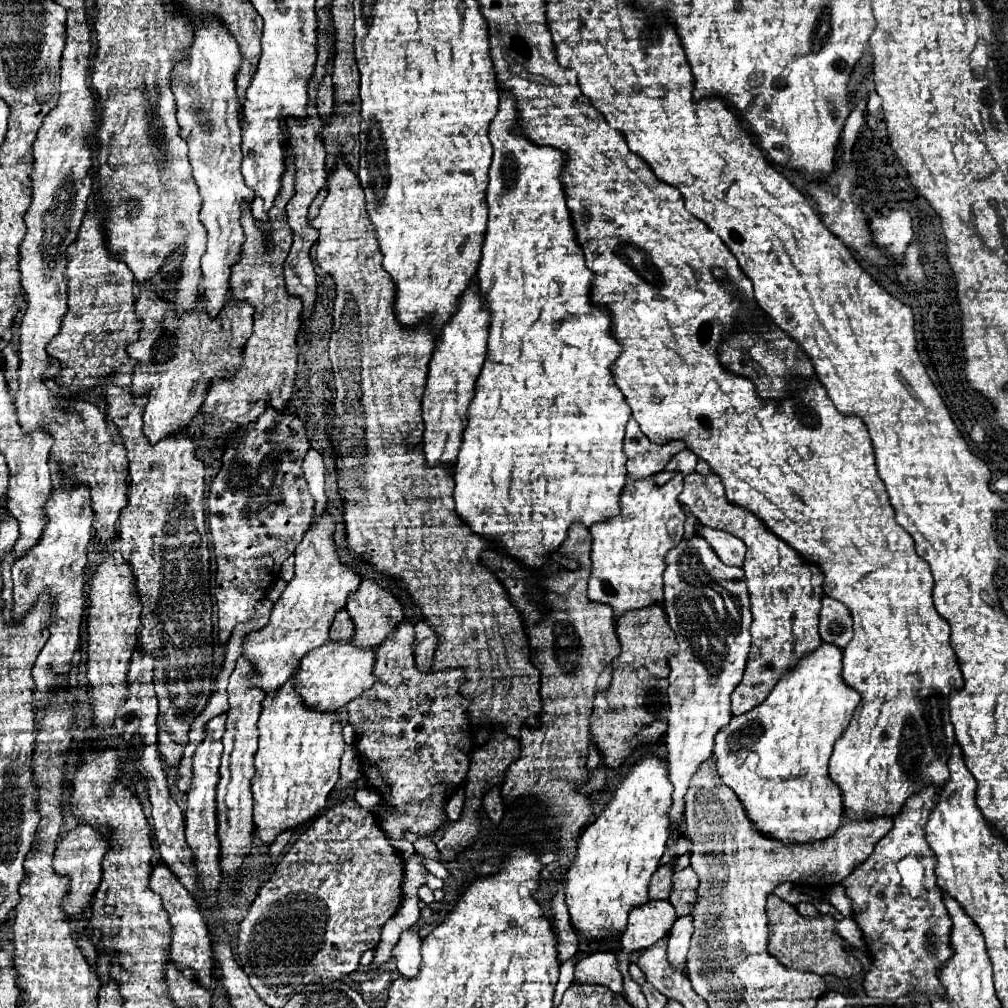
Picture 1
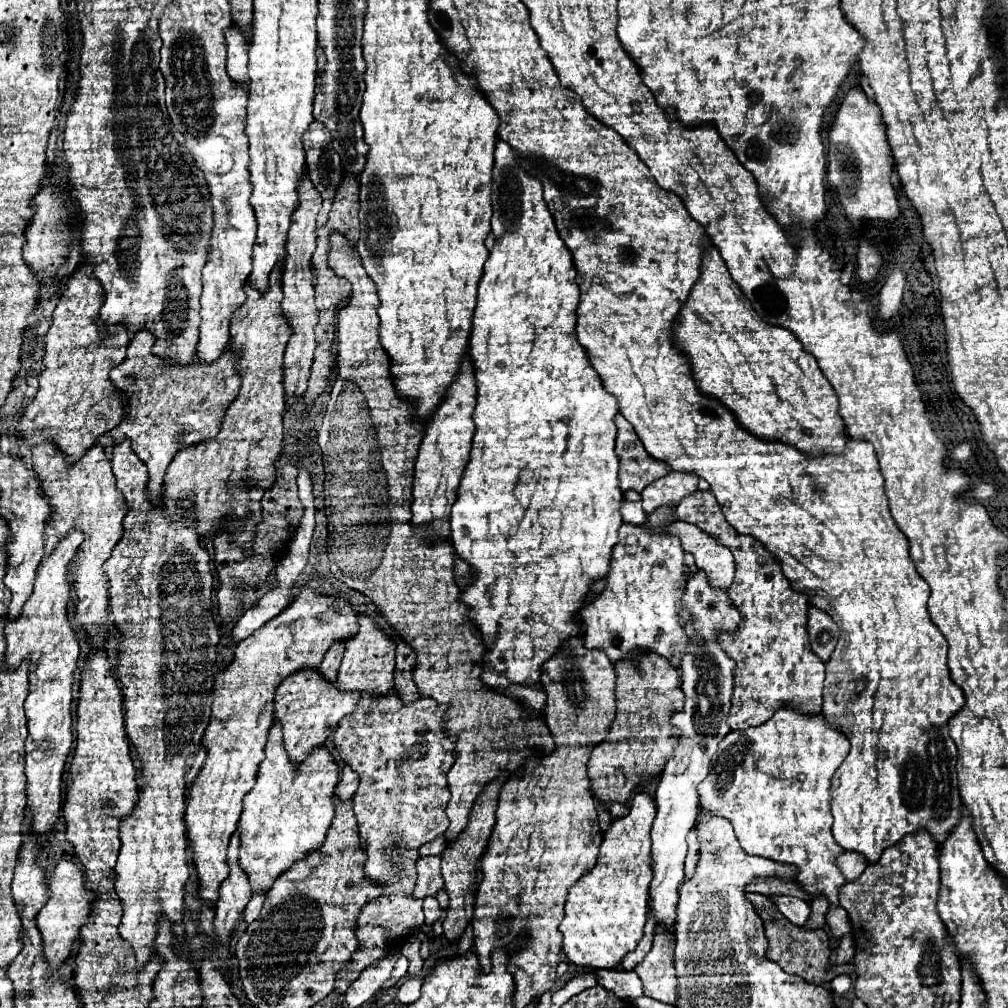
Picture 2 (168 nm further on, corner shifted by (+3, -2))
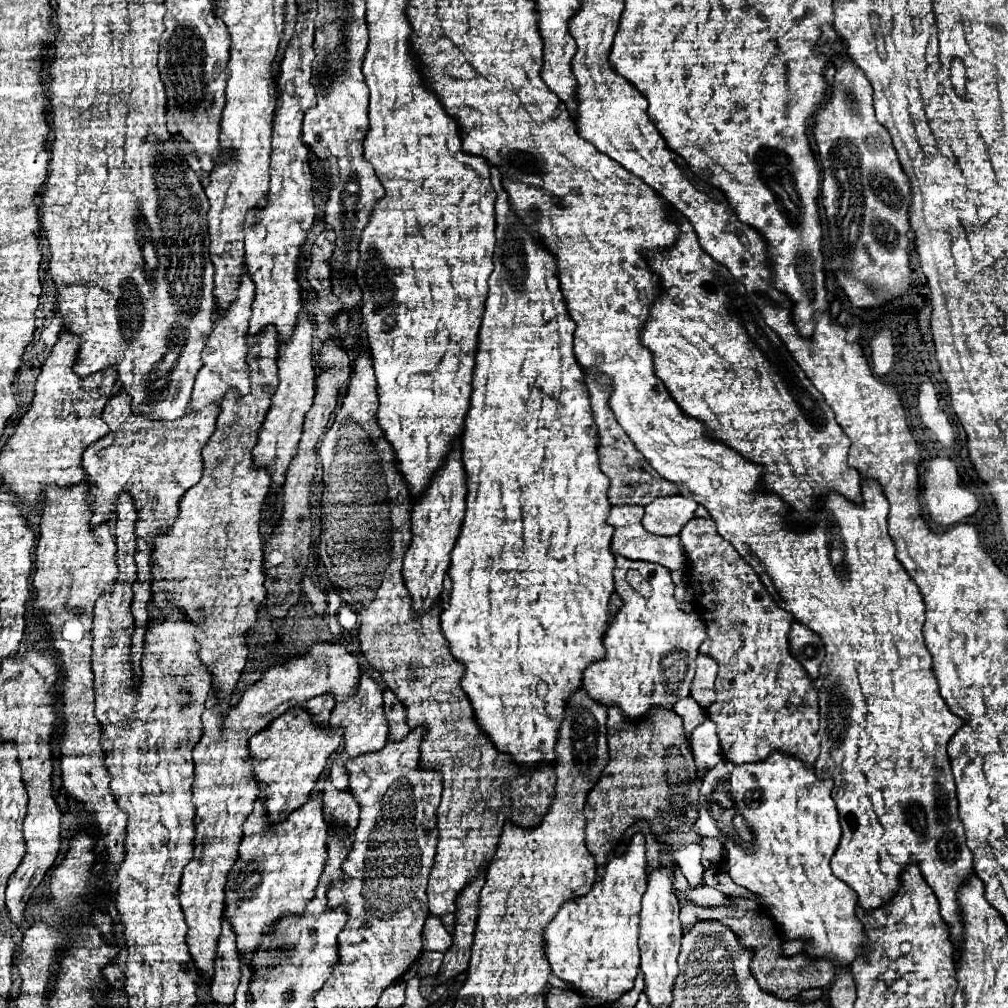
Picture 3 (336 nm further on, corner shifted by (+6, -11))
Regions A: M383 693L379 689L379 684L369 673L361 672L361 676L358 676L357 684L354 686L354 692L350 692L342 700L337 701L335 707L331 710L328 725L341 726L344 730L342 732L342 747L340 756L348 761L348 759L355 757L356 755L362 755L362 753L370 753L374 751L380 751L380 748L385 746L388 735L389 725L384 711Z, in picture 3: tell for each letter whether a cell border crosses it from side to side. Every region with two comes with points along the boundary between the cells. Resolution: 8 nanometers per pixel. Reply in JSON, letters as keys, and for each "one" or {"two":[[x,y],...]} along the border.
{"A":"one"}

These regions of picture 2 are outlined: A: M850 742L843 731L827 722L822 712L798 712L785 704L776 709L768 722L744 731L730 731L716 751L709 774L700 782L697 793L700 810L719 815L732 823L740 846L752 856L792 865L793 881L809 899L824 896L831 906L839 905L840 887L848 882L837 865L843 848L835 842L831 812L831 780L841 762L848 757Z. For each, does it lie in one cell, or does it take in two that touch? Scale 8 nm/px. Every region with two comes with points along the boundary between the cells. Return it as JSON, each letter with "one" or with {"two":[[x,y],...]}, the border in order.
{"A":"one"}

